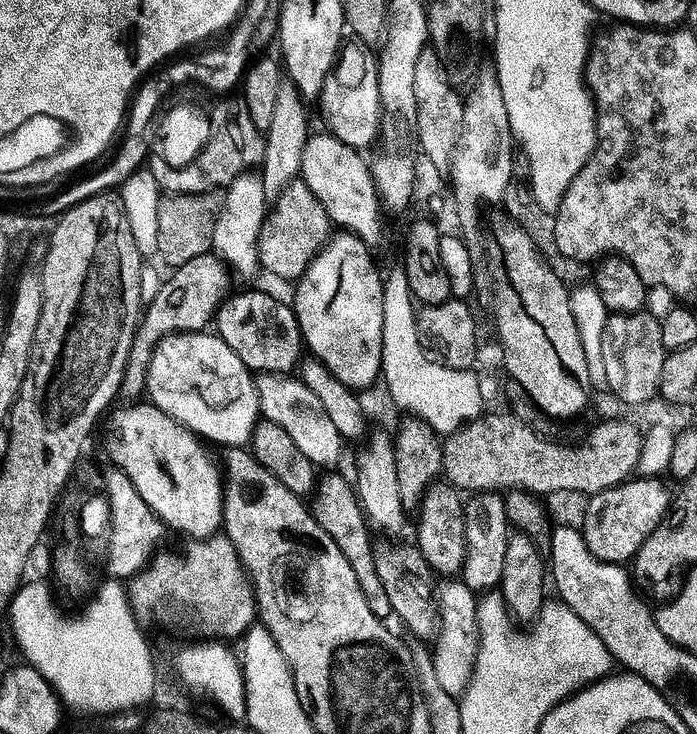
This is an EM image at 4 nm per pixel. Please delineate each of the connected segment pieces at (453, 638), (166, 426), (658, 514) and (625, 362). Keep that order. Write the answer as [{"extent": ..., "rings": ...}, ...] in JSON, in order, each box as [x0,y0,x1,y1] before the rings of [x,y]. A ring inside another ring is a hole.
[{"extent":[432,578,481,698],"rings":[[[452,578],[438,588],[439,635],[434,640],[432,665],[438,678],[438,686],[446,694],[460,698],[468,690],[468,683],[476,670],[477,654],[481,648],[477,622],[479,597],[464,584],[463,579]]]},{"extent":[107,402,225,540],"rings":[[[151,402],[136,404],[133,408],[119,408],[111,413],[112,421],[111,416],[107,421],[111,463],[126,473],[128,481],[135,486],[138,494],[142,494],[144,501],[156,511],[156,515],[167,527],[169,524],[192,540],[206,540],[209,536],[217,535],[224,523],[225,481],[222,479],[221,469],[212,465],[207,452],[209,449],[202,443],[201,437],[189,432],[178,421],[170,419],[161,408]]]},{"extent":[582,478,674,566],"rings":[[[632,478],[589,499],[582,531],[594,558],[621,566],[635,561],[638,550],[642,550],[672,507],[674,496],[664,489],[664,482],[660,478]]]},{"extent":[602,311,666,405],"rings":[[[647,311],[633,312],[631,314],[609,315],[608,324],[605,327],[604,341],[602,342],[603,357],[609,361],[613,369],[624,368],[624,372],[629,376],[628,385],[623,388],[618,384],[618,376],[615,371],[610,371],[607,381],[611,384],[611,395],[616,398],[621,405],[628,404],[631,400],[652,400],[657,399],[660,391],[661,365],[648,364],[644,368],[644,380],[639,380],[640,367],[644,360],[665,359],[666,353],[662,342],[662,330],[660,320],[657,317],[648,316]]]}]

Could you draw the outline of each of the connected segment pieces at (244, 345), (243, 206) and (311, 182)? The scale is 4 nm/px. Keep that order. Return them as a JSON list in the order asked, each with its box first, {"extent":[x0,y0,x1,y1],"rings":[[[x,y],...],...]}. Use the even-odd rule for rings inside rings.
[{"extent":[214,292,302,376],"rings":[[[244,292],[233,300],[225,299],[214,317],[214,328],[254,374],[286,376],[295,373],[301,363],[302,337],[296,313],[264,292]]]},{"extent":[212,171,270,276],"rings":[[[255,171],[245,172],[223,193],[212,247],[215,255],[219,256],[235,275],[237,272],[240,276],[252,276],[261,271],[258,242],[269,211],[270,203],[266,198],[263,178]]]},{"extent":[301,132,384,248],"rings":[[[328,132],[309,137],[303,154],[301,181],[310,187],[339,229],[355,234],[371,248],[376,248],[384,238],[384,224],[381,204],[369,161],[362,158],[363,153]]]}]

